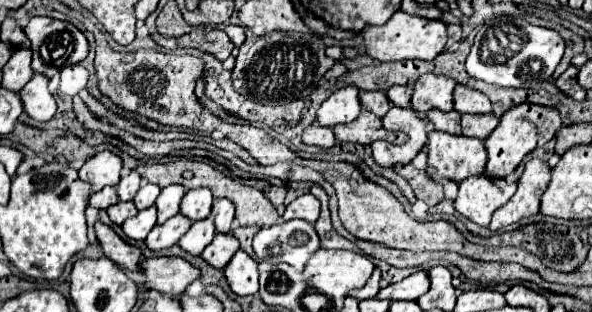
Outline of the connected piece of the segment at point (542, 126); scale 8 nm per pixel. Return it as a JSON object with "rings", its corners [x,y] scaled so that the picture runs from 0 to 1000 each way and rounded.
{"rings":[[[878,330],[865,349],[858,349],[848,375],[841,407],[824,433],[818,452],[821,484],[824,484],[824,522],[821,522],[821,561],[828,567],[855,567],[865,554],[878,516],[905,471],[916,471],[922,452],[929,452],[939,420],[949,407],[946,362],[936,356],[936,343],[919,343],[919,337],[895,337],[895,330]]]}

